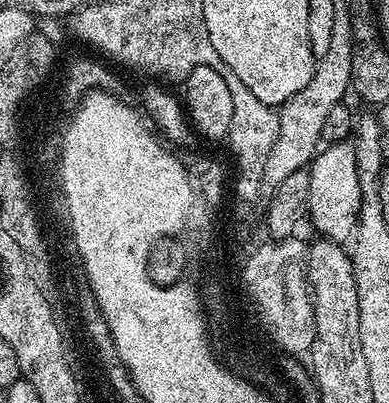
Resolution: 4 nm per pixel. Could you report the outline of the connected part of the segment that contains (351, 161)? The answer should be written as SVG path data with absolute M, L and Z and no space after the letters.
M340 140L327 145L316 153L309 167L309 200L307 212L309 222L320 230L322 237L328 242L347 244L355 237L355 229L359 226L359 213L363 203L361 180L357 176L357 156L354 145L350 141Z

